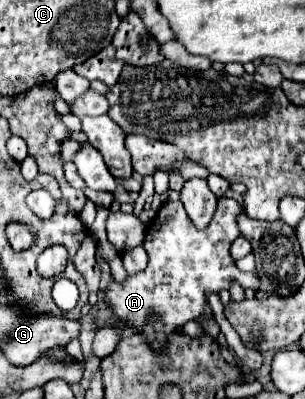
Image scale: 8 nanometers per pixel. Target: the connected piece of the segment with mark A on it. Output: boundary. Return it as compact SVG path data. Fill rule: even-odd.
M221 196L213 220L205 230L199 230L193 226L179 200L167 200L167 206L163 206L147 224L147 268L127 276L125 282L109 282L105 290L105 304L117 318L119 326L133 328L149 340L161 368L169 366L169 336L181 332L189 320L197 320L203 314L207 306L207 292L229 290L233 282L239 282L243 288L257 288L257 274L237 270L235 260L229 254L229 246L241 234L237 226L237 218L241 214L243 206L237 200Z

